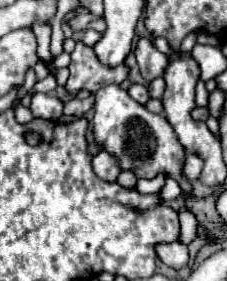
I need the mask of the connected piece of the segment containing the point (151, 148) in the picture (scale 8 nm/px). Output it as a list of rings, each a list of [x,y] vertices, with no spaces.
[[[118,84],[100,88],[96,92],[96,114],[92,124],[96,142],[120,160],[122,170],[134,170],[138,178],[154,178],[158,172],[172,174],[182,186],[182,192],[190,192],[190,184],[182,176],[184,148],[176,132],[166,118],[162,118],[160,114],[152,114],[142,104],[134,102],[128,90],[120,88]]]

